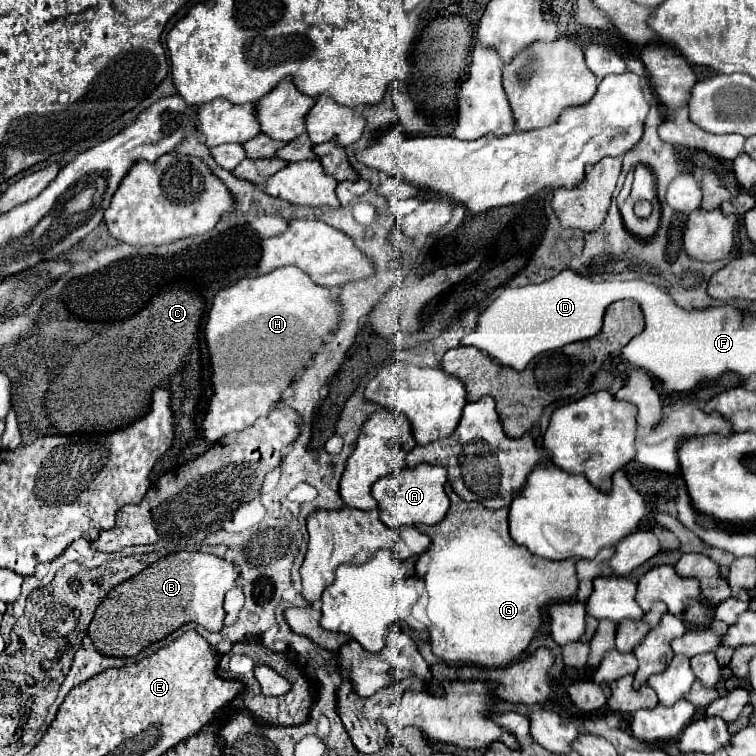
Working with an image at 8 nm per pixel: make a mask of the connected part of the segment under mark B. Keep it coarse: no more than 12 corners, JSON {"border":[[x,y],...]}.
{"border":[[170,554],[110,590],[88,636],[140,654],[188,622],[220,632],[236,566]]}

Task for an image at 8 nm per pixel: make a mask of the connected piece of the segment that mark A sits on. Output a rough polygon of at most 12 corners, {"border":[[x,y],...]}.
{"border":[[404,466],[372,486],[390,528],[436,524],[446,468]]}

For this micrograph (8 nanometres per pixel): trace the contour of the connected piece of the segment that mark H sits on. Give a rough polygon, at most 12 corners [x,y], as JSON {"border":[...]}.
{"border":[[294,266],[220,290],[204,336],[218,442],[274,410],[340,306]]}

